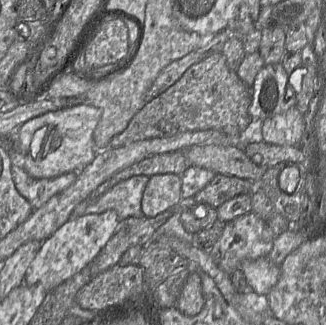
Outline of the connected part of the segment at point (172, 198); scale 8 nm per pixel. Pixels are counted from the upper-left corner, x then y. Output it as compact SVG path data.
M177 174L151 176L142 197L145 217L154 218L182 201L182 178Z

